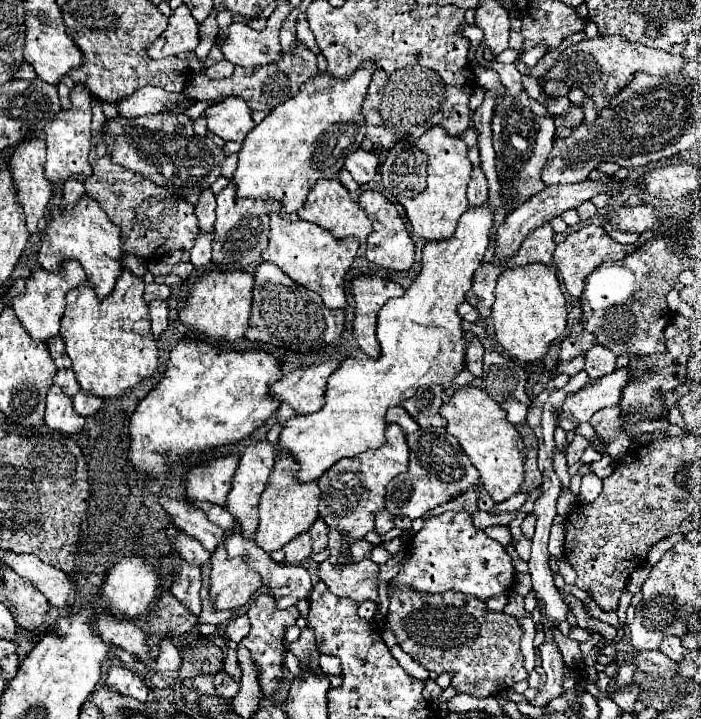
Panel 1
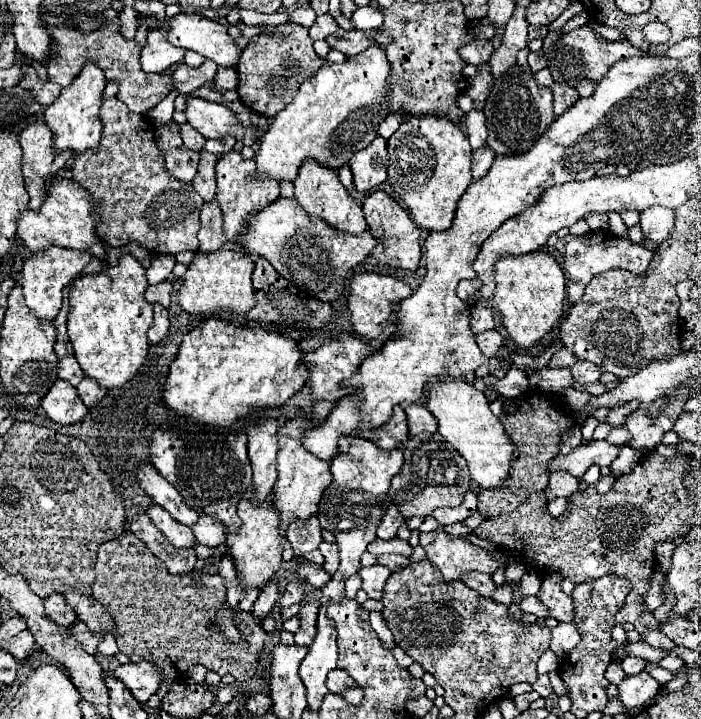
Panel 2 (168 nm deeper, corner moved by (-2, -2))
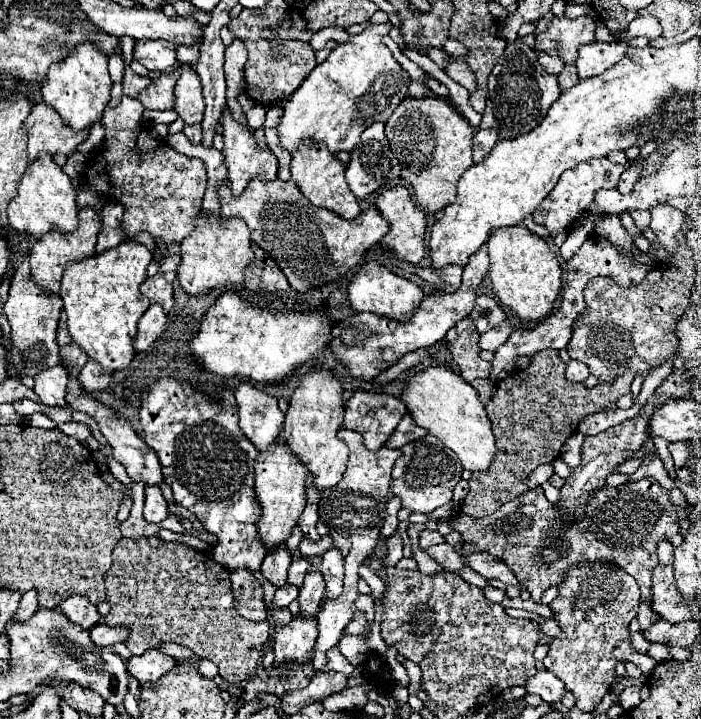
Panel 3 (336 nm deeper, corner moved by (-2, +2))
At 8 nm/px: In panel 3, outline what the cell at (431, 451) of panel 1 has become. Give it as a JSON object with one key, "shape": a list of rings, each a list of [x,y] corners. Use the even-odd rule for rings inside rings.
{"shape":[[[427,434],[421,440],[413,440],[403,446],[403,456],[393,466],[391,492],[401,498],[403,508],[411,512],[433,512],[435,508],[451,502],[453,488],[461,480],[463,466],[455,452],[451,452],[437,436]]]}

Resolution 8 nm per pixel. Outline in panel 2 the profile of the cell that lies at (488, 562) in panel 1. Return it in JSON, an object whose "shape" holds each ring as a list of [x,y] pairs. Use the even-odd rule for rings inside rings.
{"shape":[[[443,528],[421,534],[421,546],[447,582],[461,580],[461,574],[469,570],[493,574],[499,568],[499,562],[493,560],[485,548],[473,546],[459,536],[449,536],[443,532]]]}

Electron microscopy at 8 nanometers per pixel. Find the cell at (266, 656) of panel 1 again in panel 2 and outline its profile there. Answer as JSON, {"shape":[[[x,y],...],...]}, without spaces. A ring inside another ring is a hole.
{"shape":[[[271,580],[261,588],[261,594],[257,596],[257,600],[253,604],[253,616],[257,622],[261,622],[265,616],[271,616],[271,610],[275,606],[277,598],[279,598],[279,588],[277,588],[277,582]]]}

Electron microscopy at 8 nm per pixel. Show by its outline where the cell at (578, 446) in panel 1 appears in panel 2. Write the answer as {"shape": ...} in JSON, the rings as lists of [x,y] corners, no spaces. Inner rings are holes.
{"shape":[[[553,472],[549,476],[549,484],[545,488],[545,494],[547,494],[547,500],[553,500],[555,496],[563,496],[563,498],[569,498],[571,492],[579,490],[579,480],[567,472]]]}

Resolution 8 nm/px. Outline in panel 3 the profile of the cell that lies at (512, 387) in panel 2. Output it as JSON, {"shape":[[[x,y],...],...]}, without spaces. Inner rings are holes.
{"shape":[[[471,320],[457,322],[445,336],[445,342],[449,344],[451,358],[457,362],[461,376],[467,382],[473,382],[475,378],[487,378],[491,372],[491,364],[479,358],[479,332],[471,324]]]}

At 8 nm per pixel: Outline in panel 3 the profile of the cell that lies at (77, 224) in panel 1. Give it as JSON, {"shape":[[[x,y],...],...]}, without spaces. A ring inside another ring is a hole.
{"shape":[[[39,156],[35,164],[31,164],[25,170],[25,176],[19,184],[19,194],[15,200],[11,200],[7,208],[9,224],[23,234],[29,234],[33,238],[41,238],[51,228],[57,228],[59,232],[75,232],[79,226],[79,208],[77,208],[77,188],[73,186],[73,180],[53,162],[51,156]]]}

